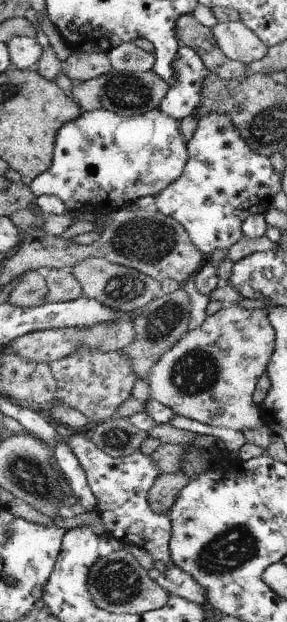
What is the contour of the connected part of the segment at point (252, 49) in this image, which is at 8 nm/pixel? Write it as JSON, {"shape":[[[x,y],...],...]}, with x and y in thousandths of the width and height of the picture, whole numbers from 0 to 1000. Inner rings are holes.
{"shape":[[[836,32],[760,35],[732,48],[756,77],[805,96],[861,105],[889,96],[909,96],[930,84],[930,74]]]}

